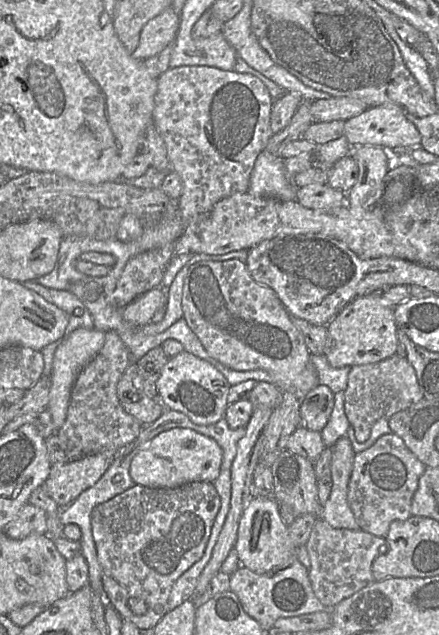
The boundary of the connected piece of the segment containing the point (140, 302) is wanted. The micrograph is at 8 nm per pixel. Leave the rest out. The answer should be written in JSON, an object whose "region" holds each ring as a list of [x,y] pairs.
{"region":[[[156,287],[144,292],[123,309],[123,319],[135,327],[151,323],[155,312],[167,304],[167,290]]]}

